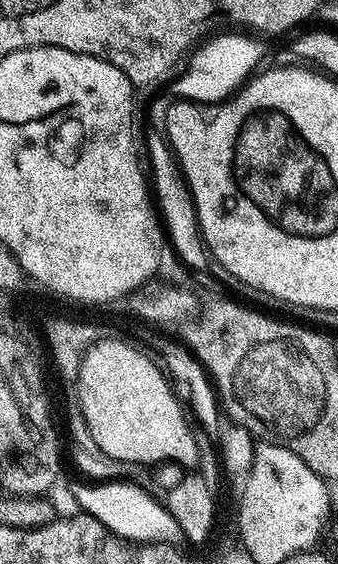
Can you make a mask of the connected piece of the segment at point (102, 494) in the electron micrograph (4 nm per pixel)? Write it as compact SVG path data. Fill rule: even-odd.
M82 482L74 484L70 492L79 508L85 515L92 516L108 526L117 536L126 540L144 544L173 544L183 543L184 537L176 518L168 514L165 503L161 499L153 500L142 488L137 488L134 482ZM181 542L181 543L180 543Z

